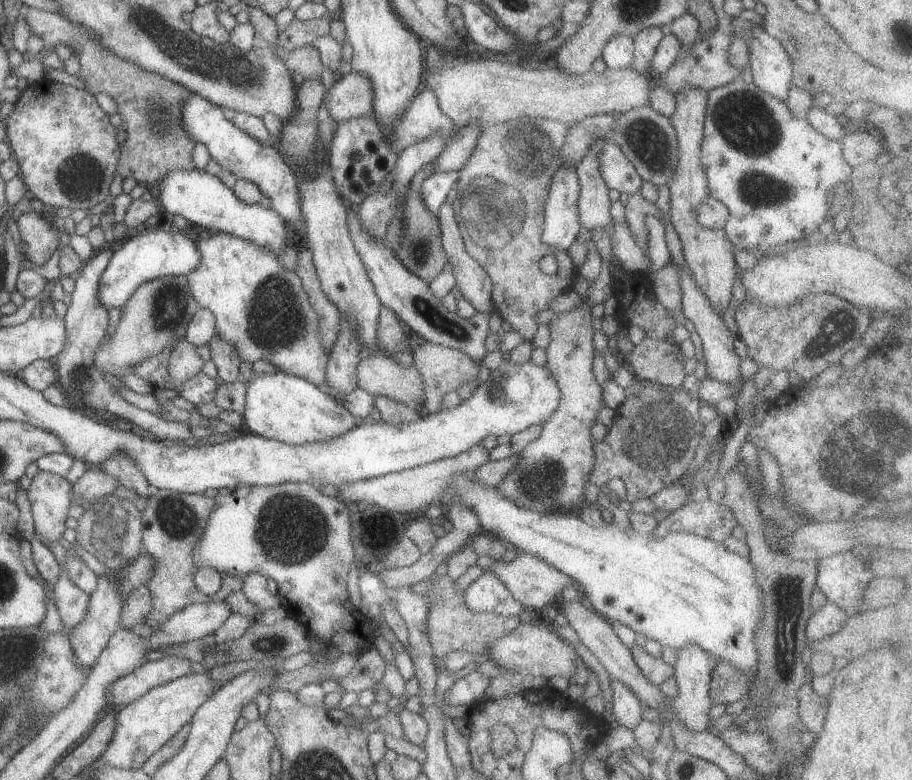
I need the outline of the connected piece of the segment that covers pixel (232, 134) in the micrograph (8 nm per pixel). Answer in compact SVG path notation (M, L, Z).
M189 94L182 103L180 124L186 135L194 142L201 142L209 156L222 169L228 170L237 179L255 184L263 196L271 200L271 209L280 216L289 229L292 229L300 242L303 233L303 219L296 178L289 169L289 163L269 144L260 142L235 128L223 114L223 108L207 102L199 95Z

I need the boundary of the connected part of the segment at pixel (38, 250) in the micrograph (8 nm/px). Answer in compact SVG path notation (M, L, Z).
M35 206L21 214L16 223L20 240L24 244L23 258L33 262L35 266L47 262L55 249L60 246L56 227L49 225L42 218Z

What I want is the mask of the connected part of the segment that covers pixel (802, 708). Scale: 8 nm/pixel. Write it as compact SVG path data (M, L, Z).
M807 680L797 689L796 699L799 722L807 732L818 734L825 716L825 697L815 694Z

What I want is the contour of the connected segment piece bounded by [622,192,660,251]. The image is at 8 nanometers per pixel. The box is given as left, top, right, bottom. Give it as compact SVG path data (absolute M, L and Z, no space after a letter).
M638 192L628 195L622 200L624 203L624 220L631 231L634 241L646 251L647 229L644 218L647 215L656 216L660 220L660 214L652 202L646 201Z

